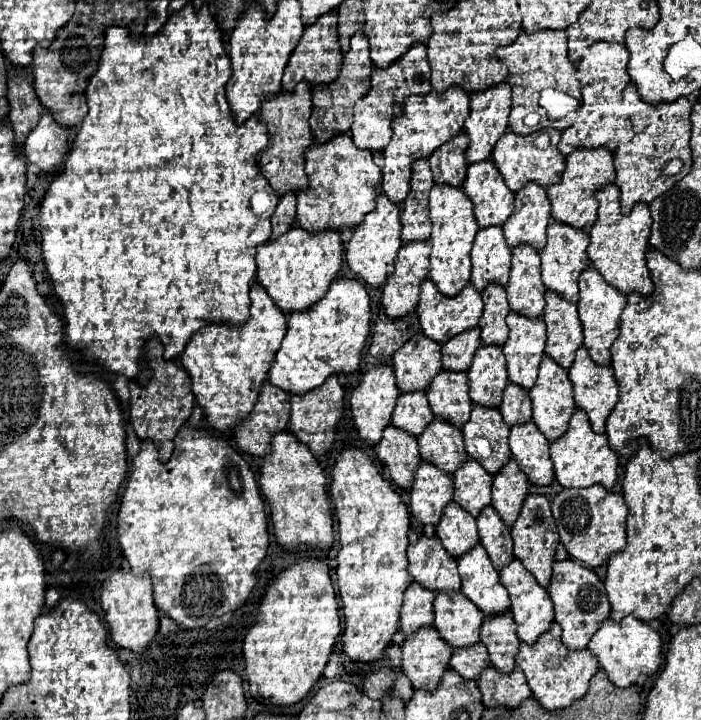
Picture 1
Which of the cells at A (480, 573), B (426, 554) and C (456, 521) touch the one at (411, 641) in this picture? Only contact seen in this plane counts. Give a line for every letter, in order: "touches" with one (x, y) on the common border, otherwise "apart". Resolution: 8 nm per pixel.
A: apart
B: apart
C: apart

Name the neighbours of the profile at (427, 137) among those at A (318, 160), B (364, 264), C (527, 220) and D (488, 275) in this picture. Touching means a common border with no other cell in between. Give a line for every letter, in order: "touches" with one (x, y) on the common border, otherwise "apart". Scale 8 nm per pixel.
A: touches (381, 179)
B: touches (389, 198)
C: apart
D: apart

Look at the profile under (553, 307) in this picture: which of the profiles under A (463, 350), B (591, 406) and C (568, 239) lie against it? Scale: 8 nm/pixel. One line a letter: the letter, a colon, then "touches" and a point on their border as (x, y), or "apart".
A: apart
B: touches (574, 357)
C: touches (562, 296)

